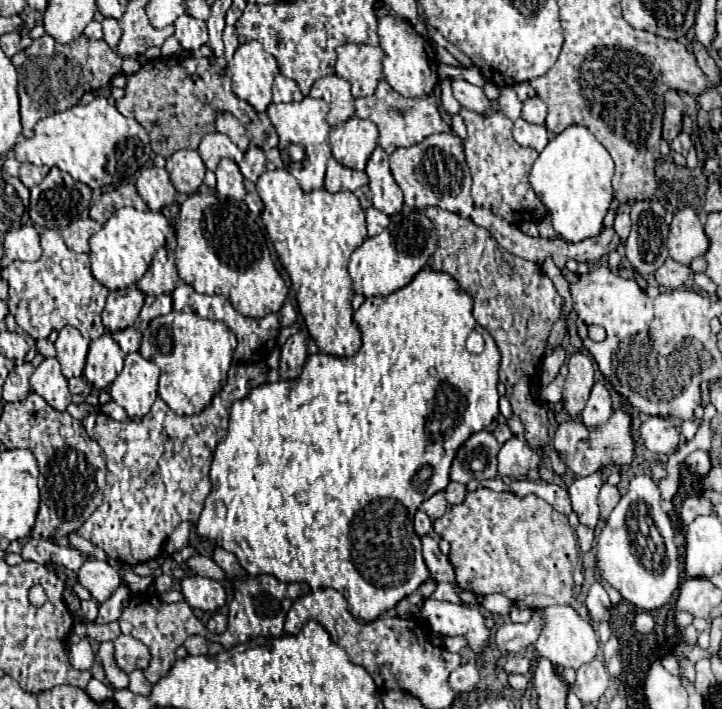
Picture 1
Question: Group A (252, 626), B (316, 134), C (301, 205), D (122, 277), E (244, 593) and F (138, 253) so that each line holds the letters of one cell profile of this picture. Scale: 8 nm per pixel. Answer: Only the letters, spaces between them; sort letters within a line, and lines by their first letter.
A E
B
C
D F

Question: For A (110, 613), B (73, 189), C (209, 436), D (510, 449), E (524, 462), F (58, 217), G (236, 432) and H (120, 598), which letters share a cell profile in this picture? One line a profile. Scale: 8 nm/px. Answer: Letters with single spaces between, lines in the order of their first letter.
A H
B F
C
D E
G

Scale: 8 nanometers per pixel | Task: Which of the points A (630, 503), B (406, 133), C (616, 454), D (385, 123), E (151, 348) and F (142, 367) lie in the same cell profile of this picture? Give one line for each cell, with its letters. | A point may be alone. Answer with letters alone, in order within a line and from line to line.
A
B D
C
E
F

